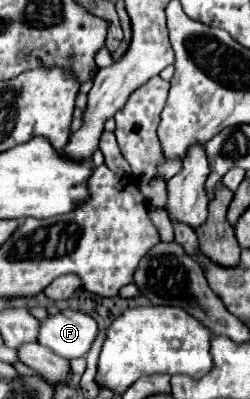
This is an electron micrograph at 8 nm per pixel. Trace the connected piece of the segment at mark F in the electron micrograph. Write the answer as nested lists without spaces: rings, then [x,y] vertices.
[[[66,308],[58,314],[48,314],[48,318],[40,322],[38,344],[50,348],[54,354],[66,360],[72,360],[88,354],[96,334],[98,326],[94,318]]]

